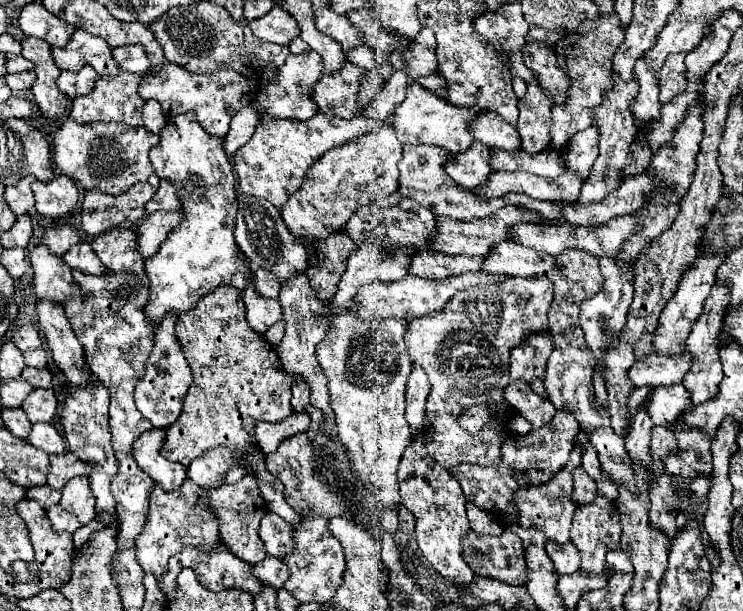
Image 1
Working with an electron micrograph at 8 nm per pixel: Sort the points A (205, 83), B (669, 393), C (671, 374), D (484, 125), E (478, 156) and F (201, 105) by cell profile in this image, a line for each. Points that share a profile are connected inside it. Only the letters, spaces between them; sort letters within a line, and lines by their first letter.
A F
B
C
D
E

